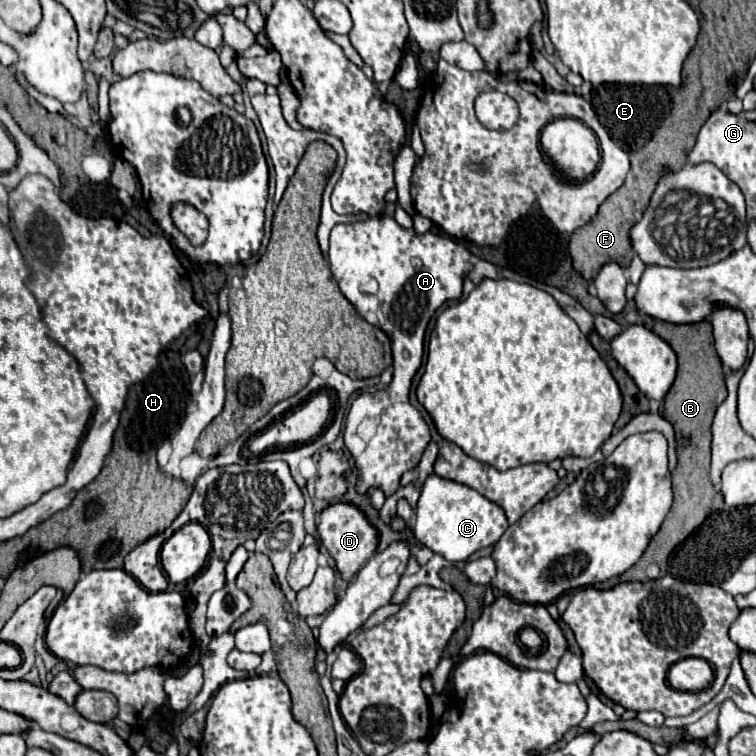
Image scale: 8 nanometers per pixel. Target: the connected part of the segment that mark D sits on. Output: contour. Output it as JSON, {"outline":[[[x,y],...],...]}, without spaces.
{"outline":[[[337,501],[329,503],[323,513],[319,515],[317,529],[321,529],[321,543],[329,551],[329,555],[335,559],[335,565],[343,577],[343,581],[353,581],[363,569],[363,565],[377,553],[379,547],[379,531],[375,525],[369,523],[367,515],[351,501]]]}

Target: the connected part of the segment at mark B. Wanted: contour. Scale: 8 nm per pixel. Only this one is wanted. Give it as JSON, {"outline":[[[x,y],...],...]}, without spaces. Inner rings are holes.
{"outline":[[[703,319],[699,323],[687,323],[687,325],[655,321],[653,331],[673,347],[679,359],[677,379],[671,385],[661,407],[663,417],[669,419],[677,431],[679,465],[673,473],[673,507],[671,513],[667,513],[667,521],[663,521],[663,529],[659,529],[659,533],[651,539],[647,553],[643,553],[643,557],[631,569],[627,569],[627,573],[595,584],[596,589],[607,589],[607,587],[611,589],[623,581],[647,581],[647,567],[651,563],[657,563],[663,571],[667,567],[669,553],[675,549],[675,545],[681,543],[685,537],[689,537],[705,521],[707,515],[723,507],[721,493],[715,491],[713,483],[709,481],[711,421],[717,405],[721,405],[727,397],[723,365],[715,353],[711,323],[709,319]]]}

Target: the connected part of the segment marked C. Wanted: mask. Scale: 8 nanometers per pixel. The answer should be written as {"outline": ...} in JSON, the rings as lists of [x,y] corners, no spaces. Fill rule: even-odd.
{"outline":[[[437,475],[427,477],[417,501],[413,533],[417,541],[433,553],[443,555],[447,561],[465,561],[475,551],[495,545],[507,527],[509,521],[505,511],[497,503],[483,497],[479,491]]]}

